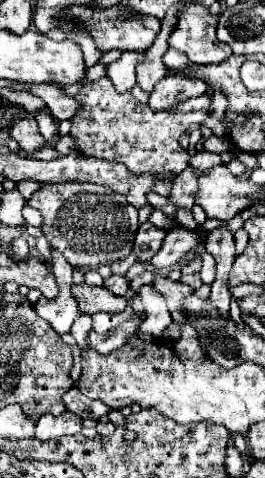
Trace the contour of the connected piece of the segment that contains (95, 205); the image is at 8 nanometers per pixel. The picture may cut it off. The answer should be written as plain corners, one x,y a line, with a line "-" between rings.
71,182
67,196
59,192
59,184
41,184
31,196
31,206
43,216
43,230
53,248
57,248
71,266
95,268
99,264
111,264
123,260
133,250
133,236
139,228
137,210
113,190
97,190
105,196
95,194
95,188
83,186
83,182

